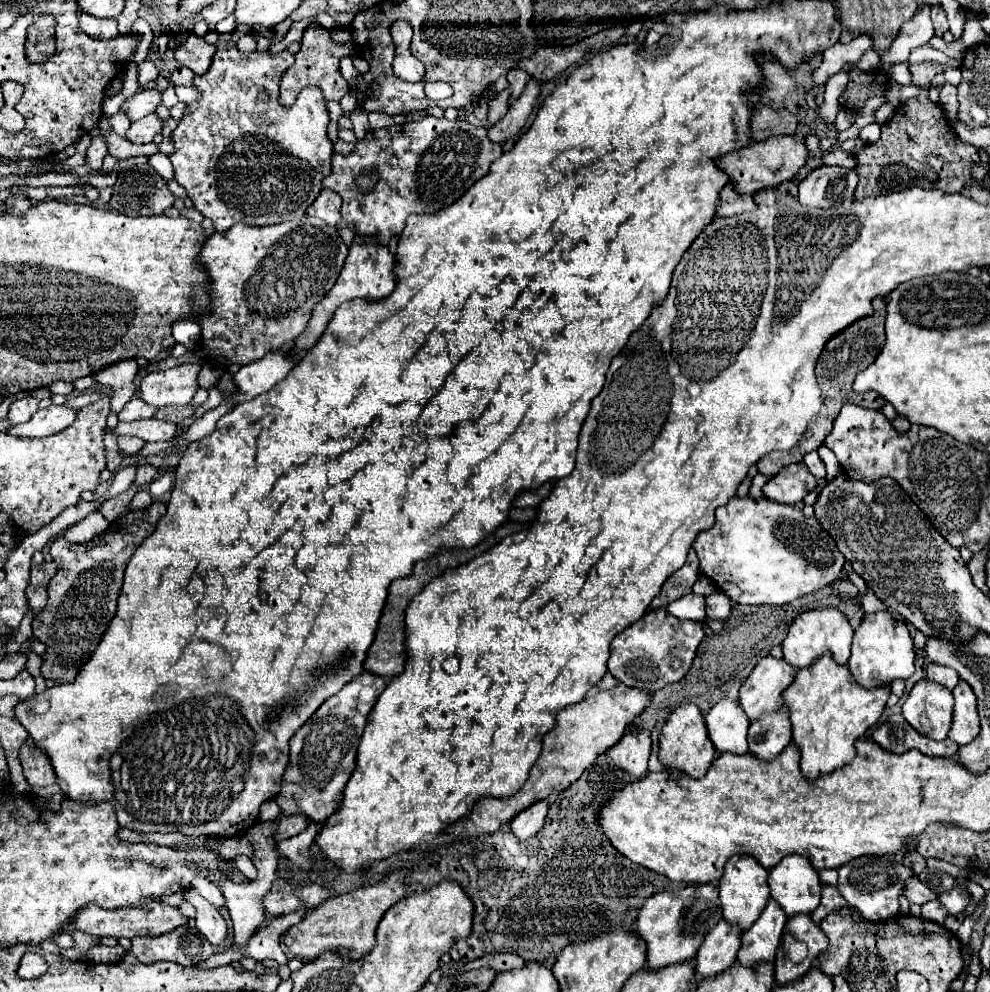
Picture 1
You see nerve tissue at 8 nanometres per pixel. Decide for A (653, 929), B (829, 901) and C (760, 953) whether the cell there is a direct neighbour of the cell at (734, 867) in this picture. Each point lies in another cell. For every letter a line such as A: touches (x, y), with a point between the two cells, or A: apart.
A: touches (720, 902)
B: apart
C: touches (759, 915)

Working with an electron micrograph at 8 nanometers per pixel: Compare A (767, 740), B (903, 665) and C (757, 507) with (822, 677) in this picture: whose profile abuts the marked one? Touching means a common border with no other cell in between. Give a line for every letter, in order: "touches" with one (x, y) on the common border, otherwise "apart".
A: touches (789, 719)
B: touches (859, 683)
C: apart

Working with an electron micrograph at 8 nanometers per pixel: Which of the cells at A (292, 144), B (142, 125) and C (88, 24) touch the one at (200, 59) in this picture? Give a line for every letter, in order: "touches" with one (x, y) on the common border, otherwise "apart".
A: touches (211, 63)
B: apart
C: apart

